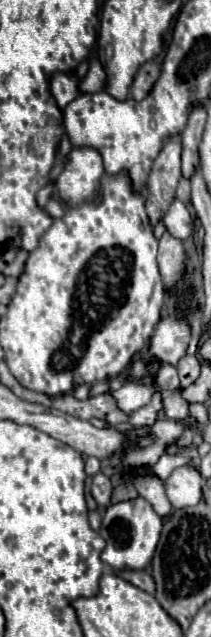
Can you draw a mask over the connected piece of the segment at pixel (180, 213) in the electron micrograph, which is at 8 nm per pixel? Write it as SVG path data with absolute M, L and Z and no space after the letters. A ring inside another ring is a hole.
M180 200L172 202L172 206L168 208L162 222L164 222L166 230L178 240L186 240L188 236L192 236L192 216Z

